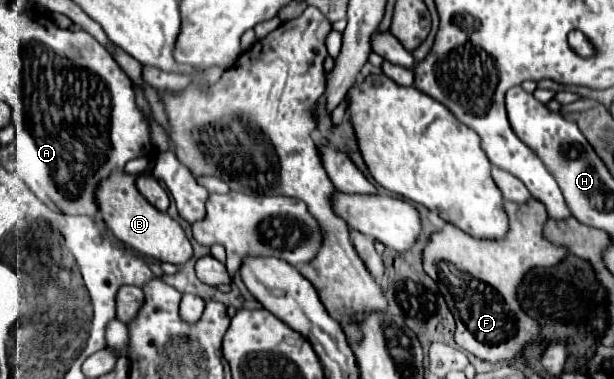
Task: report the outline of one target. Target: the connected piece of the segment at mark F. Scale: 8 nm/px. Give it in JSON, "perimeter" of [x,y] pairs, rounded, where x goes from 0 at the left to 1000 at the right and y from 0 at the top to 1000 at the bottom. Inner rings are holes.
{"perimeter":[[[860,525],[857,536],[821,530],[821,551],[831,588],[821,631],[772,631],[726,588],[700,620],[687,662],[691,715],[713,747],[743,842],[743,905],[779,947],[801,958],[834,953],[850,937],[857,905],[876,900],[879,858],[850,821],[840,763],[866,704],[899,704],[925,668],[919,652],[902,652],[886,631],[883,599],[893,562],[876,525]]]}

